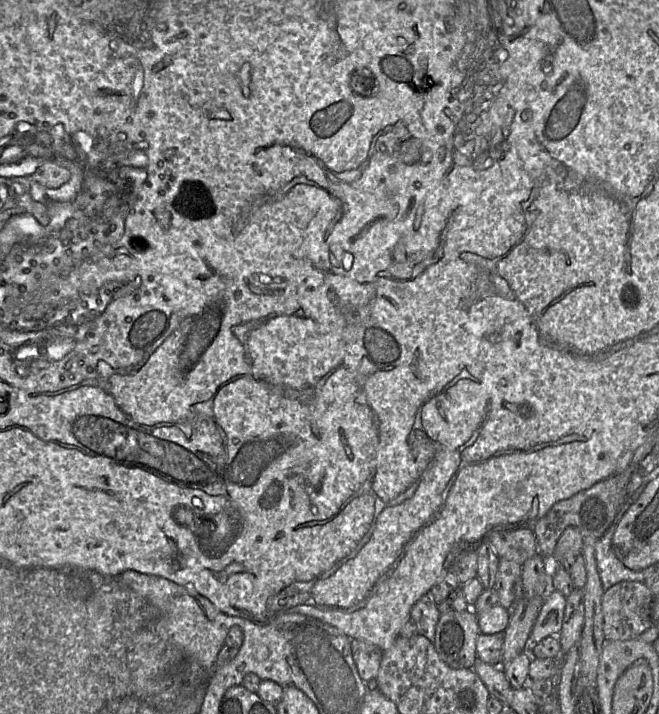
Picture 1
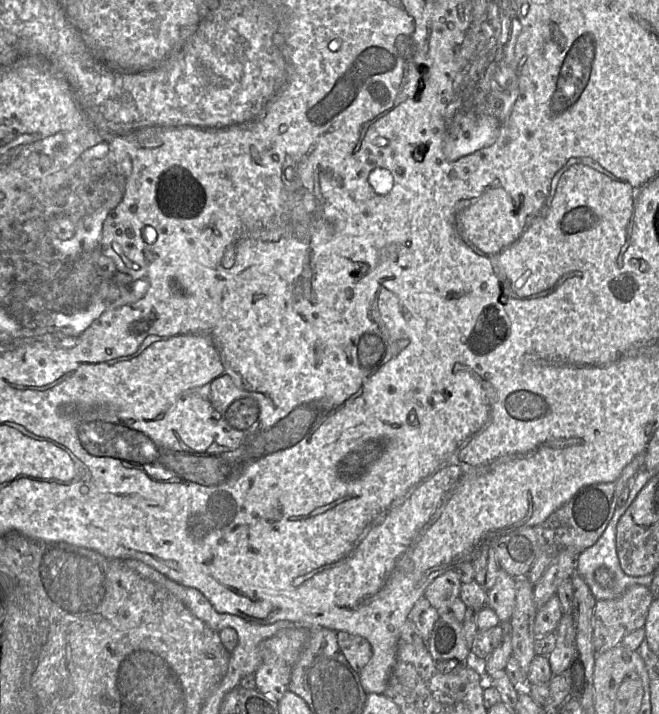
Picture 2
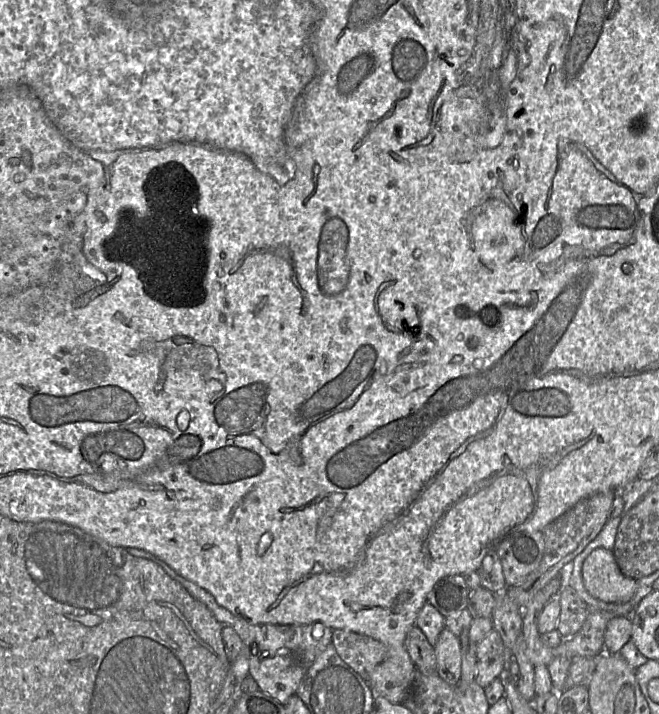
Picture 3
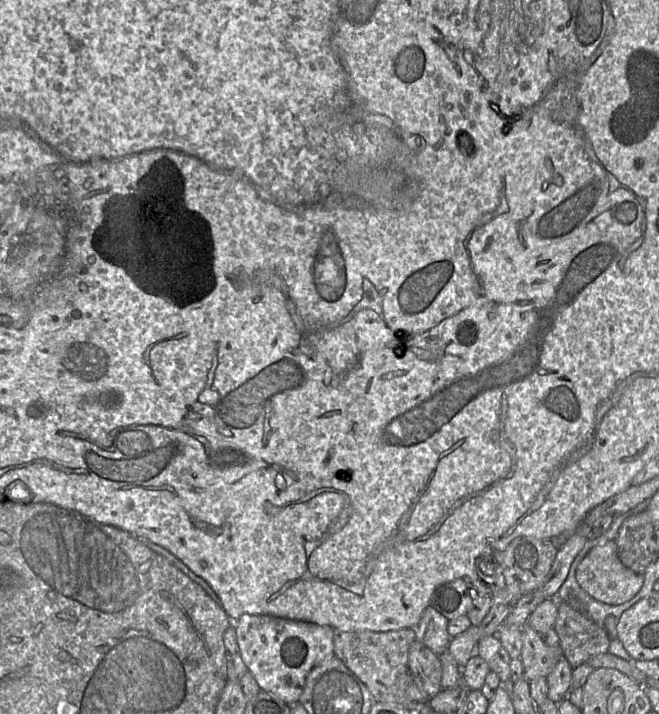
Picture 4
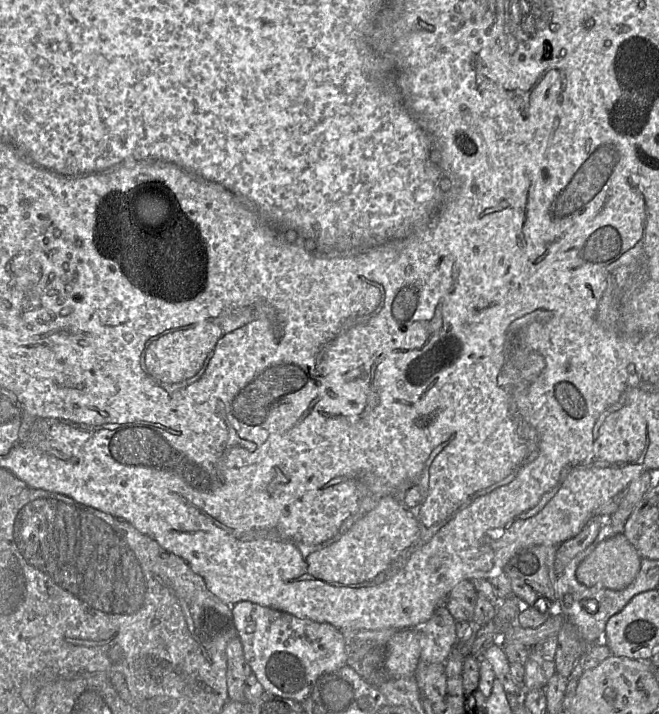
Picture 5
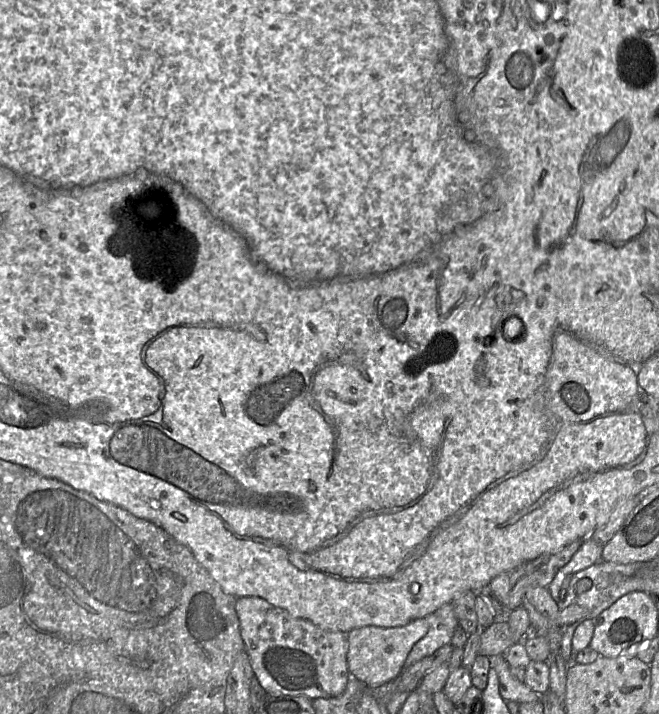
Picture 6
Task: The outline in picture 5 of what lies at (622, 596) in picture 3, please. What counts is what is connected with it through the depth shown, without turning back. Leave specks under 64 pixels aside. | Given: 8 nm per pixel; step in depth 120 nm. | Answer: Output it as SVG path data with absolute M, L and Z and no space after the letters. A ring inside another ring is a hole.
M623 534L602 541L578 565L576 569L577 580L587 586L599 586L611 590L623 590L628 587L639 573L642 557L628 542Z

